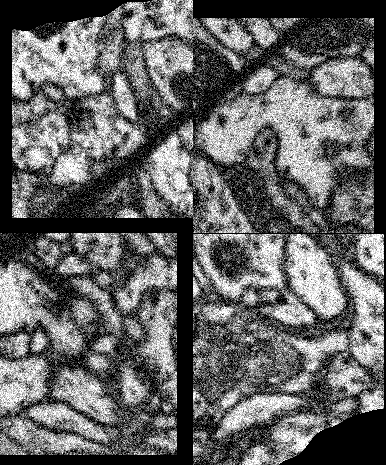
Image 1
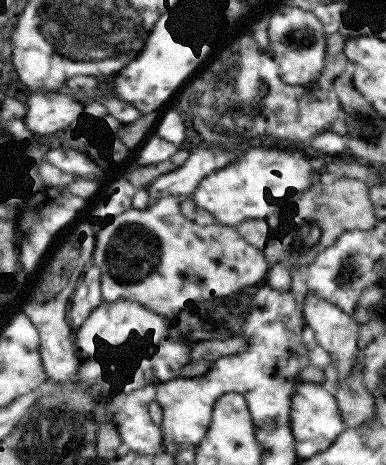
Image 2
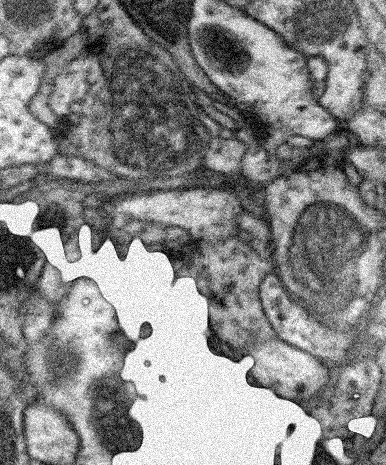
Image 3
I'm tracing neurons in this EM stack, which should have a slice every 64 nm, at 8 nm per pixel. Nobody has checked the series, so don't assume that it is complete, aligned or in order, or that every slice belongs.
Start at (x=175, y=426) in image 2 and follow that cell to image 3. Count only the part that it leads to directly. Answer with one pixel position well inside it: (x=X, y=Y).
(x=111, y=394)

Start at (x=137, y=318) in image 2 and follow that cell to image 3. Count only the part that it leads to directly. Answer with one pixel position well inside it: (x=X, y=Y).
(x=286, y=373)

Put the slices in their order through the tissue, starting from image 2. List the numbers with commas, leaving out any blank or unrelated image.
2, 1, 3

